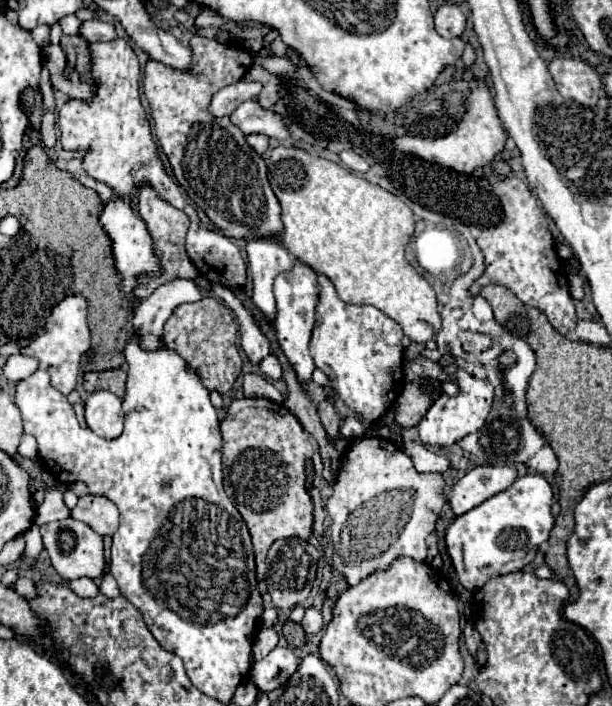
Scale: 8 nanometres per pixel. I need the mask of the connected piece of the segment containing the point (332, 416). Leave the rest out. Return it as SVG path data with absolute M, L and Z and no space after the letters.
M320 401L318 403L318 415L320 415L320 421L322 421L330 441L334 441L338 437L338 423L340 423L340 419L334 411L334 405L330 401Z

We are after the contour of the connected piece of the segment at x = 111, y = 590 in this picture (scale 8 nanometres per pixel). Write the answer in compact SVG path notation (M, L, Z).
M106 573L106 575L102 577L102 581L100 581L100 591L102 591L108 599L116 599L116 597L120 595L118 583L116 583L116 579L114 579L110 573Z

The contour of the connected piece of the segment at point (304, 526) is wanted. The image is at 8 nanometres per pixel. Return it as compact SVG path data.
M260 397L234 399L226 411L226 419L220 423L220 431L224 437L224 447L222 447L224 489L228 499L236 505L244 523L250 529L256 553L258 579L264 579L266 553L274 541L286 537L310 539L312 535L312 499L306 491L306 473L304 473L304 463L312 455L310 435L304 433L300 421L284 405Z

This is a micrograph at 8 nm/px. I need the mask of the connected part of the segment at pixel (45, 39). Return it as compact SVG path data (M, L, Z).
M40 25L32 31L34 35L34 41L40 45L40 47L46 47L50 43L50 27L48 25Z

